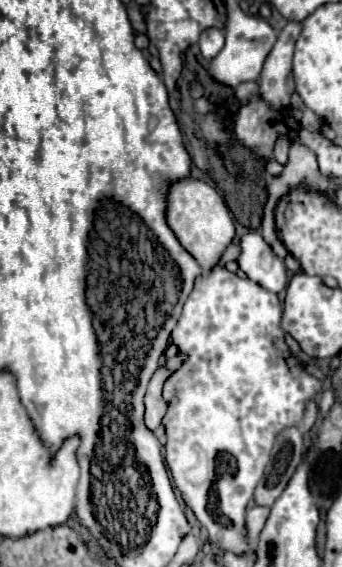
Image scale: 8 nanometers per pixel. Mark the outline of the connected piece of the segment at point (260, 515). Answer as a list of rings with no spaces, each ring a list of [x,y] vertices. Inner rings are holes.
[[[253,505],[253,507],[247,509],[247,515],[245,515],[245,537],[247,537],[249,545],[253,545],[253,541],[259,535],[259,531],[263,529],[267,515],[269,515],[269,509],[267,507]]]

